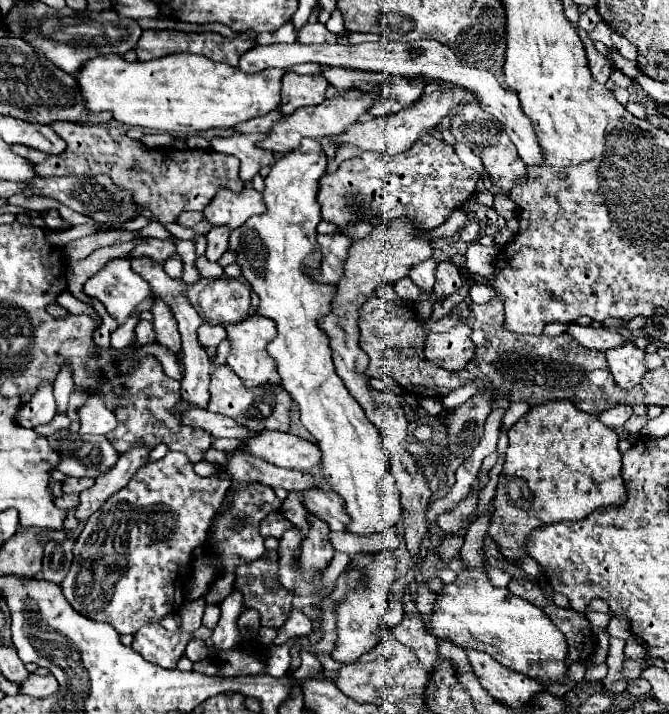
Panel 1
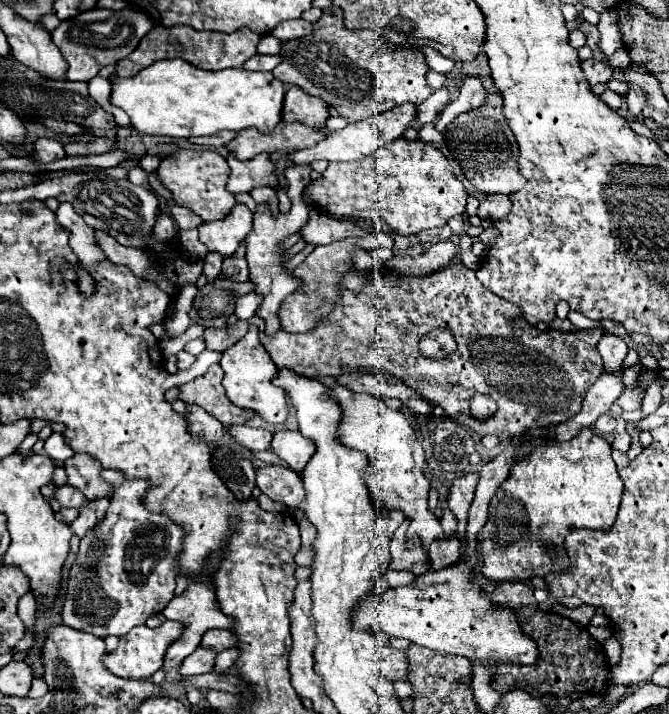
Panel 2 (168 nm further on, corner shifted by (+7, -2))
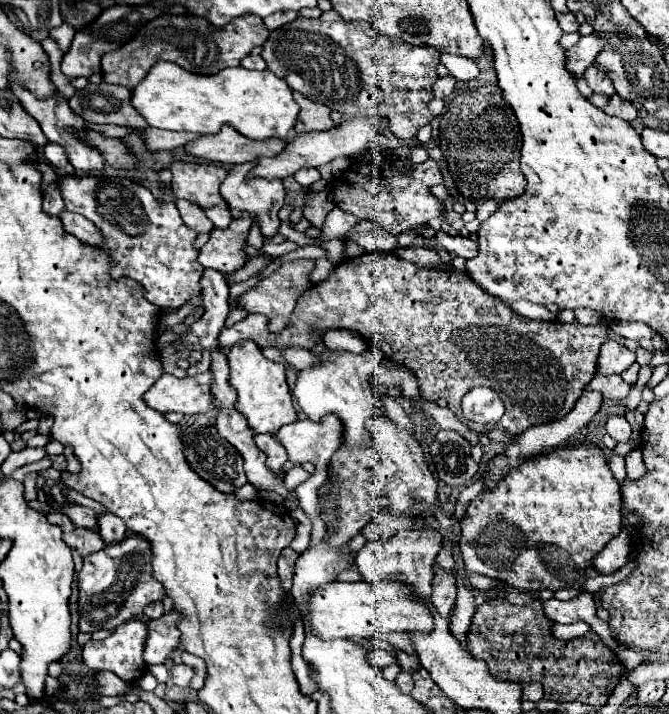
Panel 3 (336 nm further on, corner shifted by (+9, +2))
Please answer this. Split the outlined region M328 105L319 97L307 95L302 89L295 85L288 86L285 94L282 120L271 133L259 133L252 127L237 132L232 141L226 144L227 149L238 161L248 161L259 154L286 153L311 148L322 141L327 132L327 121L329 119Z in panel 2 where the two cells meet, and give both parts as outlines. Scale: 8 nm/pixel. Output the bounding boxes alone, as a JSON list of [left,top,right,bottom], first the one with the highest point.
[[282,85,329,130],[226,120,327,161]]

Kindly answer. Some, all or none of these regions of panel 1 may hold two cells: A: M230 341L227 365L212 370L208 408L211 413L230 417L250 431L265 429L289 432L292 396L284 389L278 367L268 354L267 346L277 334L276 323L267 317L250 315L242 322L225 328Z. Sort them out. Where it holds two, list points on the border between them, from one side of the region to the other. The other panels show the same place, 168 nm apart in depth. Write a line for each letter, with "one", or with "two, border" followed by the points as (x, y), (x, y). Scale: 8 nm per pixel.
A: two, border (226, 365), (247, 386), (281, 382)

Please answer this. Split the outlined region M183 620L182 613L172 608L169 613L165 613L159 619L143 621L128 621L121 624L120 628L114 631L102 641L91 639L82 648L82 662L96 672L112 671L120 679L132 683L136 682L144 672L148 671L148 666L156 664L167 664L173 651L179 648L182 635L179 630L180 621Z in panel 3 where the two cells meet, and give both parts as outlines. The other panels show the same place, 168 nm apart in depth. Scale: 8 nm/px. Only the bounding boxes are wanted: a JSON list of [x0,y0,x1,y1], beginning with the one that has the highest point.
[[144,608,182,666],[80,620,148,683]]

